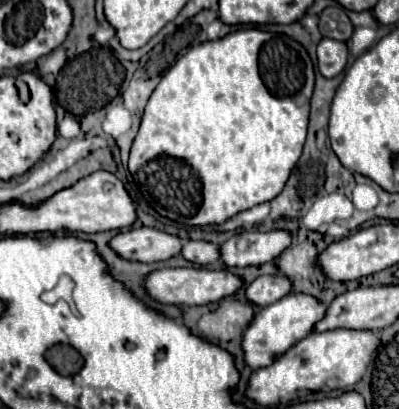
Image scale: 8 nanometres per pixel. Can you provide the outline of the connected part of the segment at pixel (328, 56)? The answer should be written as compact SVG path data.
M321 39L317 45L317 67L327 79L339 75L347 65L347 45L333 39Z

